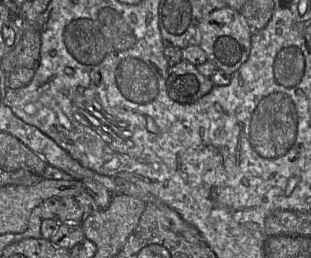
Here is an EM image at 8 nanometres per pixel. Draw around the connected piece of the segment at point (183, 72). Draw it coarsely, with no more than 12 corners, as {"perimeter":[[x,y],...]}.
{"perimeter":[[189,61],[169,66],[167,90],[178,103],[194,103],[213,87]]}

